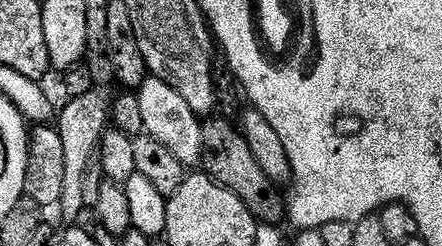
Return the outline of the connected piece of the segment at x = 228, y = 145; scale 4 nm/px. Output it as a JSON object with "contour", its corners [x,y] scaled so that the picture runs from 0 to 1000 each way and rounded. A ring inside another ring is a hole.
{"contour":[[[489,472],[468,480],[459,500],[462,634],[457,642],[459,691],[480,720],[498,756],[529,776],[534,793],[563,846],[581,902],[624,907],[645,878],[647,817],[638,785],[631,785],[627,748],[609,728],[593,695],[584,654],[568,626],[563,585],[554,557],[525,504]]]}

